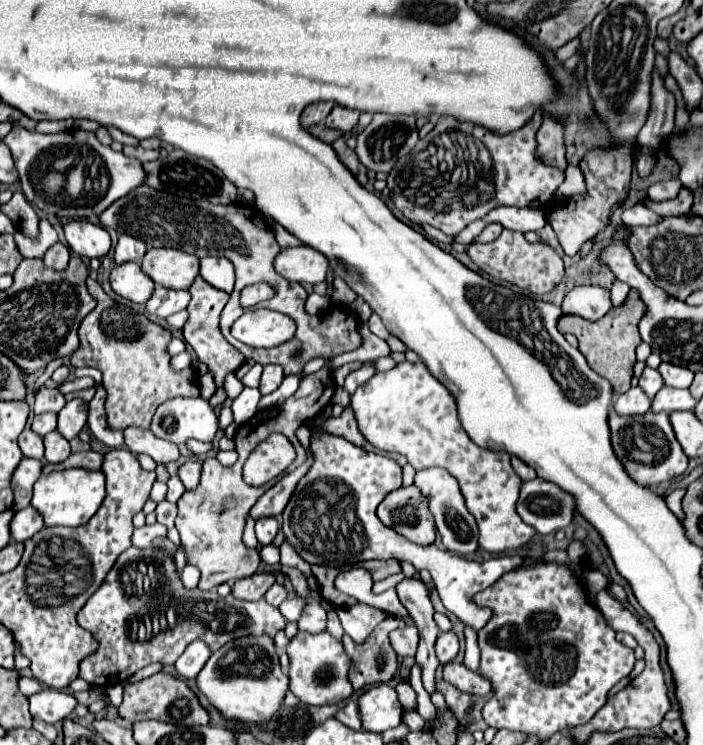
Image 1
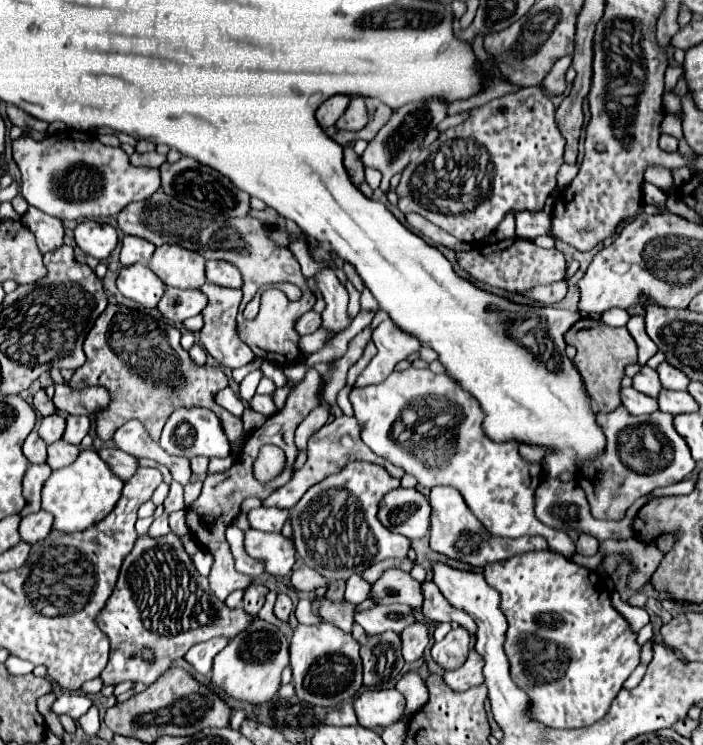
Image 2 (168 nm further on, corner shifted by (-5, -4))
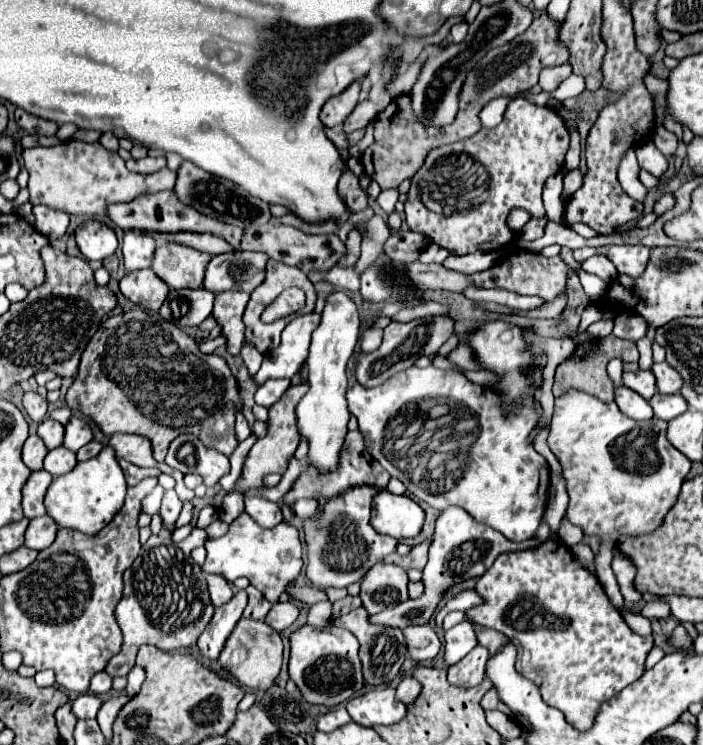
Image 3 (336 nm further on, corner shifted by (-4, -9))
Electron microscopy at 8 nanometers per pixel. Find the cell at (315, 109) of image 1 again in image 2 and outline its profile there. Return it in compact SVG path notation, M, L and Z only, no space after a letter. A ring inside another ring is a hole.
M332 96L326 102L320 104L320 108L316 110L316 120L322 128L334 126L336 120L342 116L342 112L346 110L350 98L348 96Z

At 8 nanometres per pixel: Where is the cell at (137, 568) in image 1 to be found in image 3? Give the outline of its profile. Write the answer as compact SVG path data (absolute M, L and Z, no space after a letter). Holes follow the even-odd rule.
M193 529L191 535L181 543L175 543L167 533L159 533L151 535L149 541L141 547L141 555L123 575L125 591L115 609L115 619L123 631L123 647L105 669L111 677L129 673L143 643L165 651L189 649L197 643L199 635L205 631L209 619L213 617L205 575L191 557L191 551L205 541L205 531Z

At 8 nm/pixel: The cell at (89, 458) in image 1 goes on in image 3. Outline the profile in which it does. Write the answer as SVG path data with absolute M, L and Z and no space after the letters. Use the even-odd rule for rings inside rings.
M119 459L119 465L121 465L123 473L125 473L127 485L137 485L145 477L159 477L161 475L159 469L143 469L143 467L137 467L137 465L133 465L129 461L123 461L123 459Z

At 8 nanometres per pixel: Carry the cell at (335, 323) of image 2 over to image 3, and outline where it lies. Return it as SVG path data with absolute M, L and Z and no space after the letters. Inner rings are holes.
M343 291L331 293L327 297L321 323L313 331L313 339L311 339L311 349L309 349L309 359L307 359L309 391L295 409L299 435L309 445L307 463L313 465L319 473L329 473L337 469L339 453L347 435L347 423L351 415L345 401L345 391L347 391L345 369L357 345L359 327L361 327L361 321L359 321L359 313L353 299Z

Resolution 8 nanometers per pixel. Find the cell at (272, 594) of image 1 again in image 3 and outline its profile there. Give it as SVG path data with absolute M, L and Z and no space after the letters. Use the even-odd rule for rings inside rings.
M275 603L265 617L265 623L275 631L283 631L297 619L297 615L299 615L299 609L293 603Z

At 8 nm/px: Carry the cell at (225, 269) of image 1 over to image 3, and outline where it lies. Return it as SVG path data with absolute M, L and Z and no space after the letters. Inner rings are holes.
M231 251L215 255L205 271L203 287L221 291L247 291L251 293L265 279L265 265L269 257L255 251Z

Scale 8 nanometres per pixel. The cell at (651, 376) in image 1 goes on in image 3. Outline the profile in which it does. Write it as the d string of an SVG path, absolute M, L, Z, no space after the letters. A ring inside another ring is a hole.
M635 371L635 373L623 373L623 385L627 385L629 389L637 391L643 399L651 399L657 393L655 387L655 379L651 371Z

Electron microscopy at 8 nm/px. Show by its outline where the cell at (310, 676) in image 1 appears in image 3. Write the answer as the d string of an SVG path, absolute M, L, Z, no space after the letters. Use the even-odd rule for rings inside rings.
M303 625L295 629L289 637L289 677L299 687L301 695L313 705L335 707L351 697L355 697L363 687L361 661L357 657L357 639L335 625L317 629L313 625Z

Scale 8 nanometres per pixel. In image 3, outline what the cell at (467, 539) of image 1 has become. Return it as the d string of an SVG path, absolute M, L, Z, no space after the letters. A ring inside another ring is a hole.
M449 507L443 511L443 515L437 519L437 525L435 525L433 543L429 547L429 561L423 569L423 579L421 579L425 585L423 595L417 599L407 599L405 603L399 603L393 609L389 607L389 609L381 611L379 615L373 615L371 621L389 625L389 627L399 627L399 629L403 629L405 625L425 625L431 621L443 595L453 585L457 585L465 579L471 579L471 577L481 577L493 565L497 555L501 555L503 551L517 551L517 549L527 549L527 547L537 547L537 545L539 545L539 541L535 541L535 539L527 539L523 543L513 543L513 541L505 539L501 533L497 533L495 529L489 529L487 525L477 523L461 507Z

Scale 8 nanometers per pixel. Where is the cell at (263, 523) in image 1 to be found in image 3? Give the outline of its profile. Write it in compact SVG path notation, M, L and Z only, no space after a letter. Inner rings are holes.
M261 495L245 497L245 511L251 515L251 519L255 523L259 523L265 529L275 527L277 523L283 521L279 505L273 503L273 501L269 501L269 499L265 499L265 497L261 497Z

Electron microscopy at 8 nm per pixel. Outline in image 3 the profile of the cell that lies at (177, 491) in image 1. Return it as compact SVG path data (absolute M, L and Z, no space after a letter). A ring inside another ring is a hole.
M165 491L163 505L161 505L161 511L159 511L161 517L163 517L163 525L165 527L171 527L177 521L177 517L181 513L181 507L183 507L183 503L177 497L177 493L175 491Z

